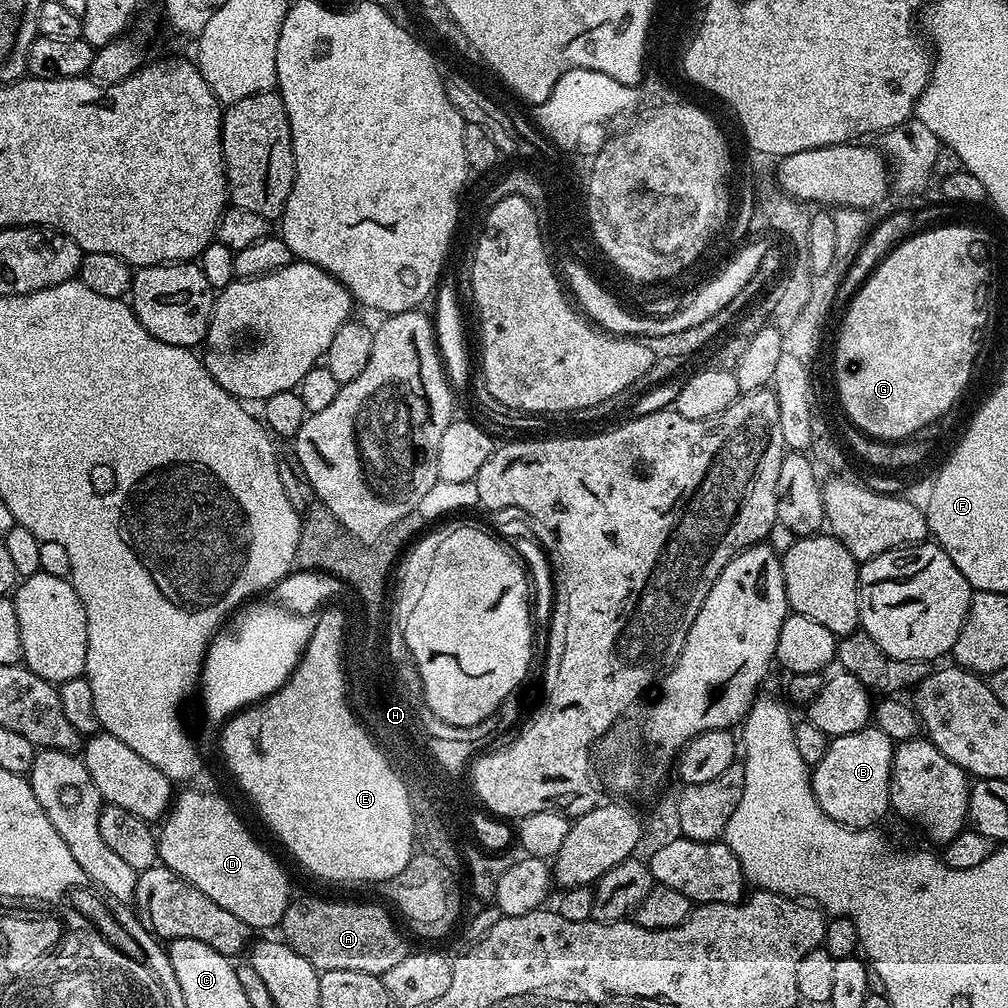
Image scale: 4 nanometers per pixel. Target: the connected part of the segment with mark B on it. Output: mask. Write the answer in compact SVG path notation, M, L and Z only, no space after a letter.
M869 726L854 734L842 734L829 739L822 762L811 769L812 793L822 810L834 822L851 828L873 827L884 815L889 815L890 770L894 741L882 730Z

